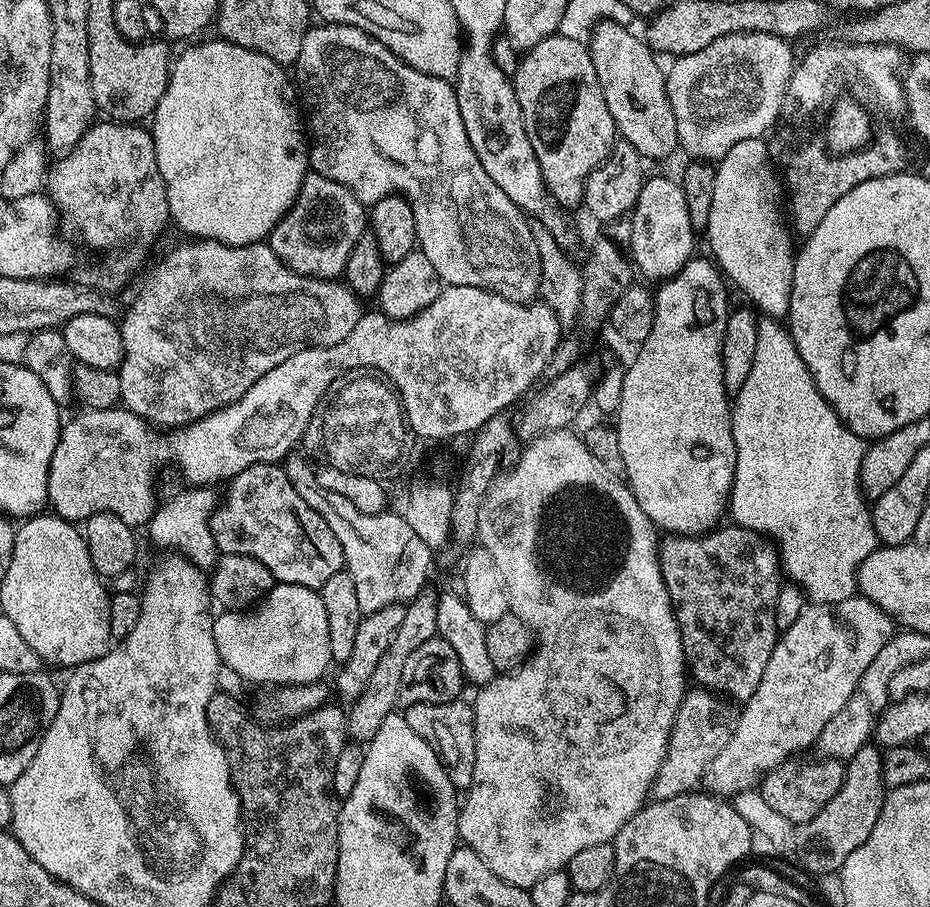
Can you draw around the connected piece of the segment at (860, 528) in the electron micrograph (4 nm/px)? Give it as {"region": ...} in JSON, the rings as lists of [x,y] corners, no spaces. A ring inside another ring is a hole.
{"region":[[[779,319],[756,321],[754,366],[742,390],[734,393],[732,433],[736,465],[727,515],[737,528],[749,528],[774,542],[783,575],[804,589],[812,604],[837,604],[857,595],[856,571],[876,551],[878,541],[869,501],[860,491],[860,467],[866,441],[854,434],[822,398],[806,362],[798,354],[792,334]]]}

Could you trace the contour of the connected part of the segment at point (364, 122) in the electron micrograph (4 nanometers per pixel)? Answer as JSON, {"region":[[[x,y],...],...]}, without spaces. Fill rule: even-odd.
{"region":[[[327,22],[309,27],[306,38],[302,38],[302,51],[294,65],[294,84],[306,113],[306,128],[310,133],[308,163],[311,171],[322,174],[342,186],[346,186],[365,206],[377,204],[387,196],[402,195],[408,199],[414,210],[416,223],[416,242],[418,251],[430,258],[445,285],[478,286],[487,292],[498,294],[502,298],[510,298],[519,304],[528,304],[537,299],[540,291],[540,255],[536,249],[536,239],[532,233],[532,224],[526,219],[525,213],[494,183],[494,178],[482,170],[482,162],[478,162],[478,154],[474,154],[474,146],[470,146],[470,138],[466,138],[466,126],[462,126],[462,114],[458,110],[458,98],[455,87],[449,81],[426,74],[422,70],[414,70],[406,62],[402,62],[382,42],[375,40],[370,34],[345,24],[330,24]]]}

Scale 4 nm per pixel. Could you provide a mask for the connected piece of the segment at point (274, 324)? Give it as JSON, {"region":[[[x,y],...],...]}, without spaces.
{"region":[[[196,240],[195,242],[184,242],[174,249],[156,270],[149,276],[148,281],[140,288],[140,293],[132,300],[124,320],[119,321],[120,333],[122,334],[122,346],[124,347],[124,361],[120,363],[120,398],[123,407],[129,408],[131,412],[148,421],[153,426],[159,426],[164,430],[182,428],[185,424],[193,424],[195,420],[201,420],[203,416],[210,415],[227,404],[233,404],[262,374],[270,374],[278,362],[286,362],[290,354],[298,354],[298,350],[307,348],[325,348],[334,342],[342,342],[354,326],[358,326],[362,315],[361,297],[348,289],[347,284],[339,279],[319,280],[309,276],[299,276],[294,270],[290,270],[280,261],[278,254],[267,244],[247,244],[246,246],[230,246],[213,240]]]}

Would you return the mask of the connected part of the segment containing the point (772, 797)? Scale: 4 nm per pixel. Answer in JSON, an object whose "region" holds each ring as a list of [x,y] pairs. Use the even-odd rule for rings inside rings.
{"region":[[[800,759],[785,760],[774,770],[766,773],[758,785],[758,791],[762,794],[762,798],[766,798],[769,806],[778,810],[778,814],[782,814],[782,818],[786,818],[794,826],[810,822],[810,818],[814,818],[814,814],[818,814],[818,810],[822,810],[826,802],[834,798],[834,794],[838,794],[846,771],[845,765],[839,760]]]}

